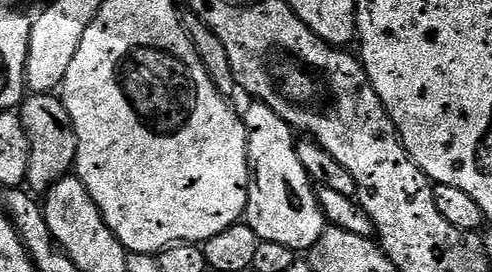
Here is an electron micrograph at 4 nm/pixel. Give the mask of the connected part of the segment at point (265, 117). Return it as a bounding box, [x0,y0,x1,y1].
[243,102,327,253]

